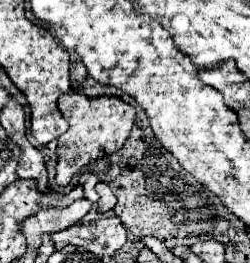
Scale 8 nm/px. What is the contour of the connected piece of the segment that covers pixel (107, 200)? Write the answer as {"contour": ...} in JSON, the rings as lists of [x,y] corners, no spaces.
{"contour":[[[98,183],[98,185],[96,185],[96,191],[98,191],[98,195],[100,195],[98,211],[100,211],[100,213],[112,211],[114,205],[116,205],[116,197],[114,197],[114,193],[110,191],[110,187],[108,187],[106,183]]]}

